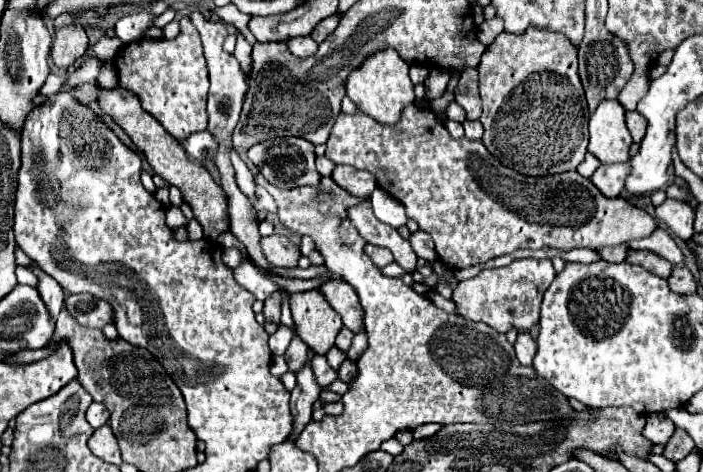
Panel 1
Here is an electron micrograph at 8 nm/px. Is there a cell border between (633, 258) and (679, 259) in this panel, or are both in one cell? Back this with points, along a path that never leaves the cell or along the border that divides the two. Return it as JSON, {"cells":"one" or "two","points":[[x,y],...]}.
{"cells":"two","points":[[628,248],[650,250],[661,256],[661,258],[668,260],[671,264],[674,264],[674,267]]}

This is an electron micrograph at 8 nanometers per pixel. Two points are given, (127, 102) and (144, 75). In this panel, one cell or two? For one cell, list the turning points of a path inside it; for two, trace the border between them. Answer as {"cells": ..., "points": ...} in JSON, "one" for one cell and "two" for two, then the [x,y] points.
{"cells":"two","points":[[119,85],[137,94],[138,99],[141,101],[141,106],[153,118],[156,118],[169,131],[171,136],[174,136],[179,142],[183,143]]}

